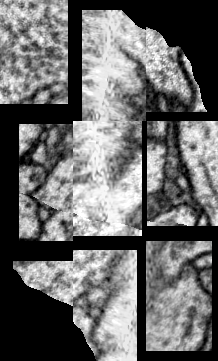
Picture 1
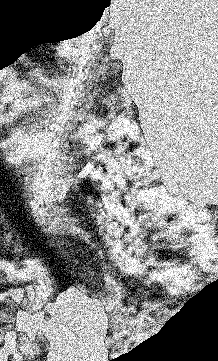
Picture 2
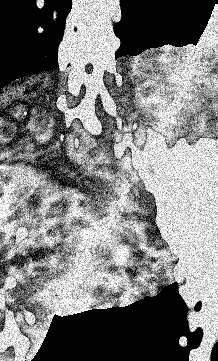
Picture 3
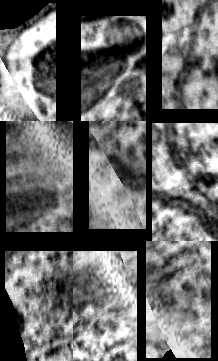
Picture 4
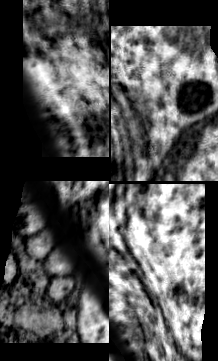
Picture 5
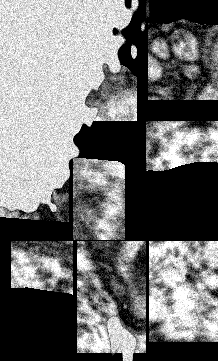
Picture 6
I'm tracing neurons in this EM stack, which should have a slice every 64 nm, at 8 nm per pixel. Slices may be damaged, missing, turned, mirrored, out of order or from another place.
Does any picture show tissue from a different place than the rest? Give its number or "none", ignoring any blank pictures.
1

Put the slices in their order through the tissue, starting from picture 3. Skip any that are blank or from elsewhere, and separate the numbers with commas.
3, 4, 5, 6, 2

